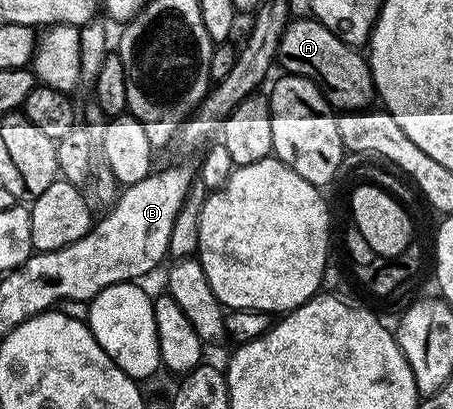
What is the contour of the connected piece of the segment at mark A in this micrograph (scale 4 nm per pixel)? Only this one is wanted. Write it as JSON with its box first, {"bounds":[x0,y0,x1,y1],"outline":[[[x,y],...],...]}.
{"bounds":[276,18,374,112],"outline":[[[294,18],[281,34],[276,62],[282,72],[310,79],[325,94],[330,107],[338,112],[364,111],[374,102],[373,78],[366,56],[349,47],[322,25],[319,20]]]}

